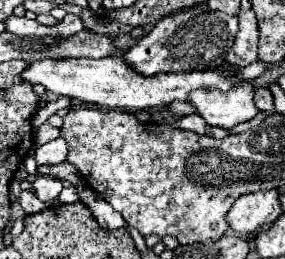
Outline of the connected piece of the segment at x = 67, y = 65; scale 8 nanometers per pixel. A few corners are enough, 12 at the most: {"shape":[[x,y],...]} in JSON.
{"shape":[[122,58],[38,60],[48,92],[130,112],[228,90],[232,72],[142,76]]}

